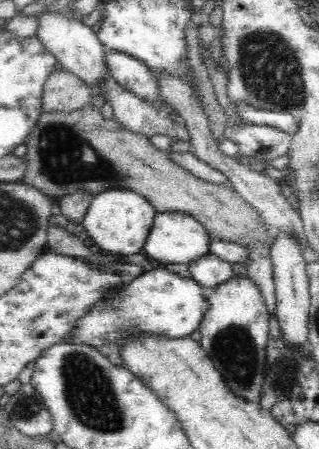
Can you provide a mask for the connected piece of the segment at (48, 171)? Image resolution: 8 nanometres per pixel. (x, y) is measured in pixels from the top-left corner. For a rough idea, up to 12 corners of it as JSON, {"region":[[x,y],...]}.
{"region":[[85,105],[41,113],[21,182],[46,196],[137,191],[242,248],[279,234]]}

